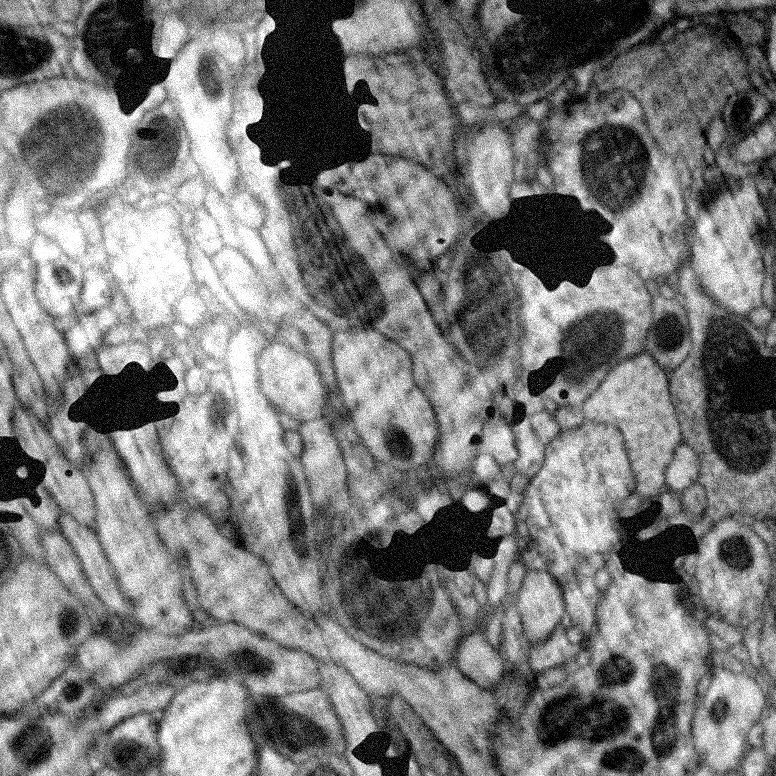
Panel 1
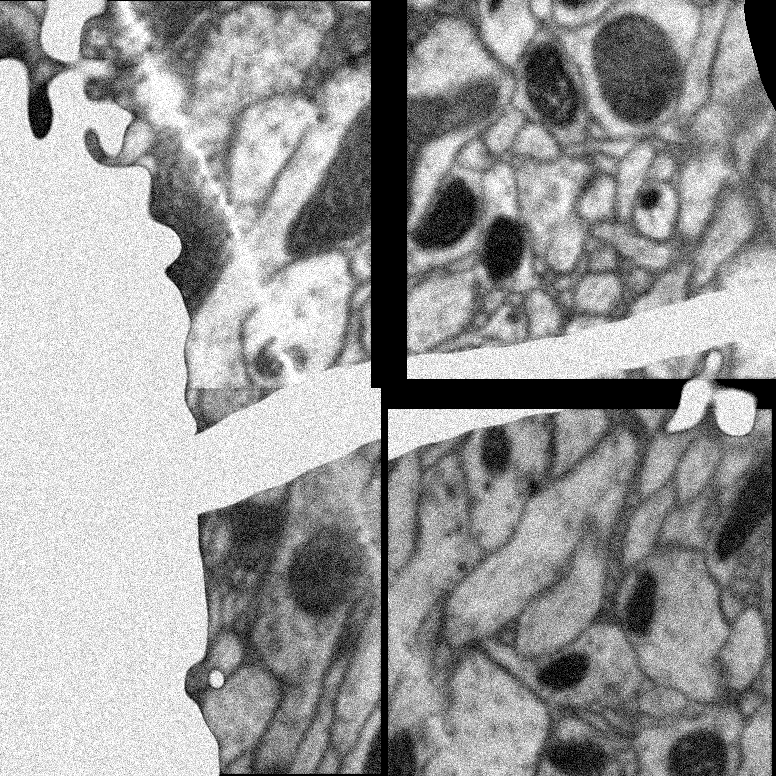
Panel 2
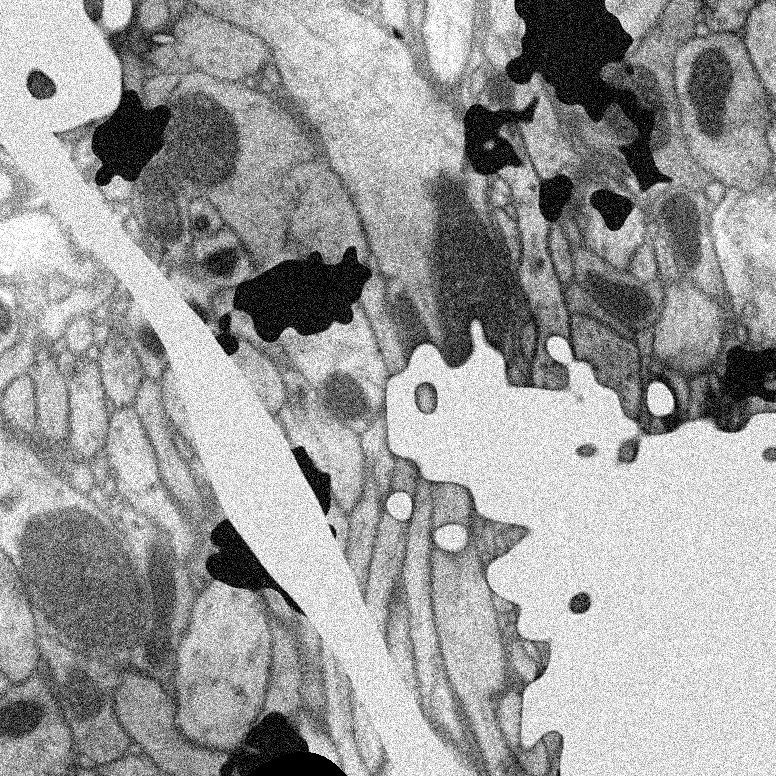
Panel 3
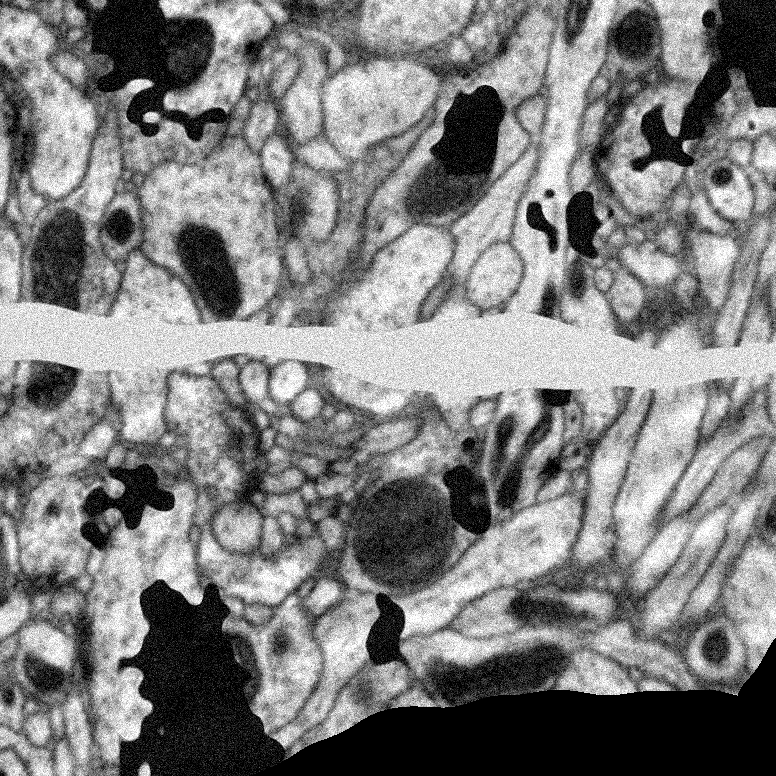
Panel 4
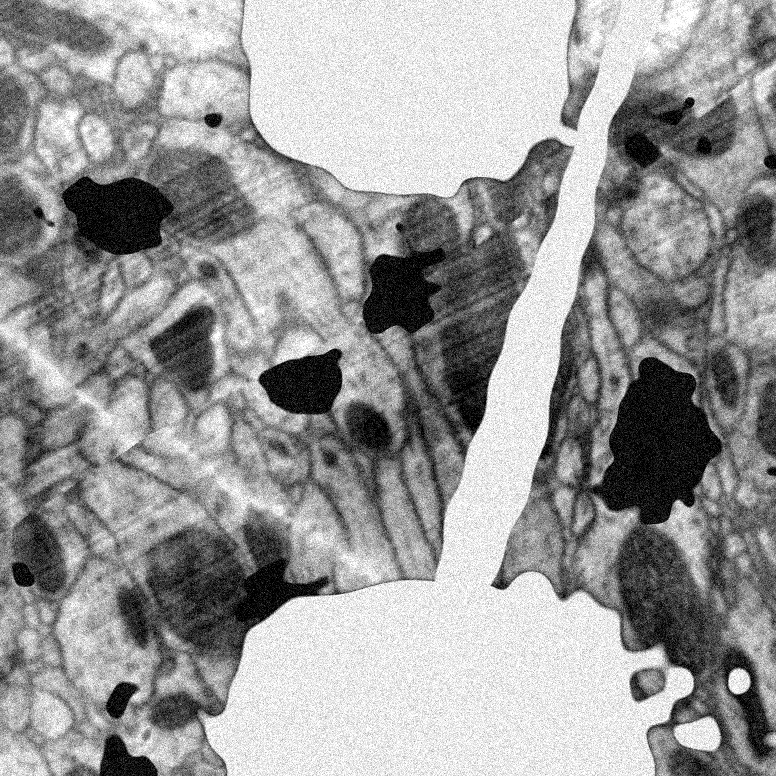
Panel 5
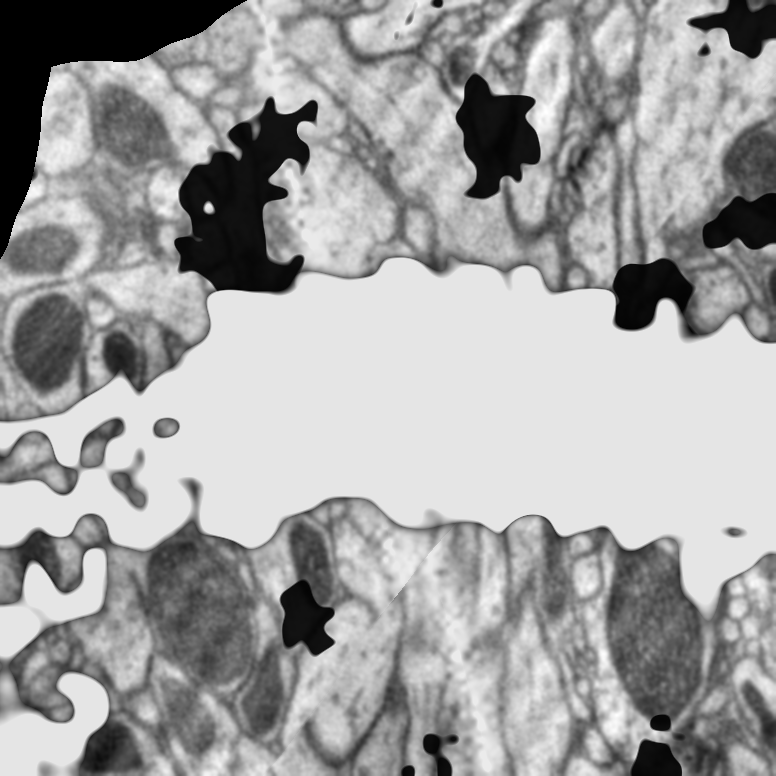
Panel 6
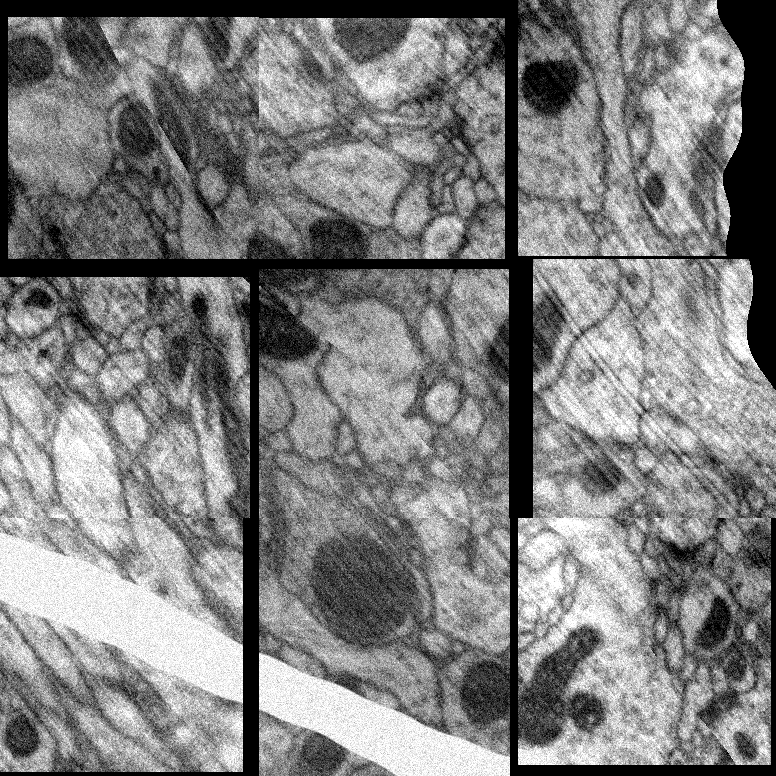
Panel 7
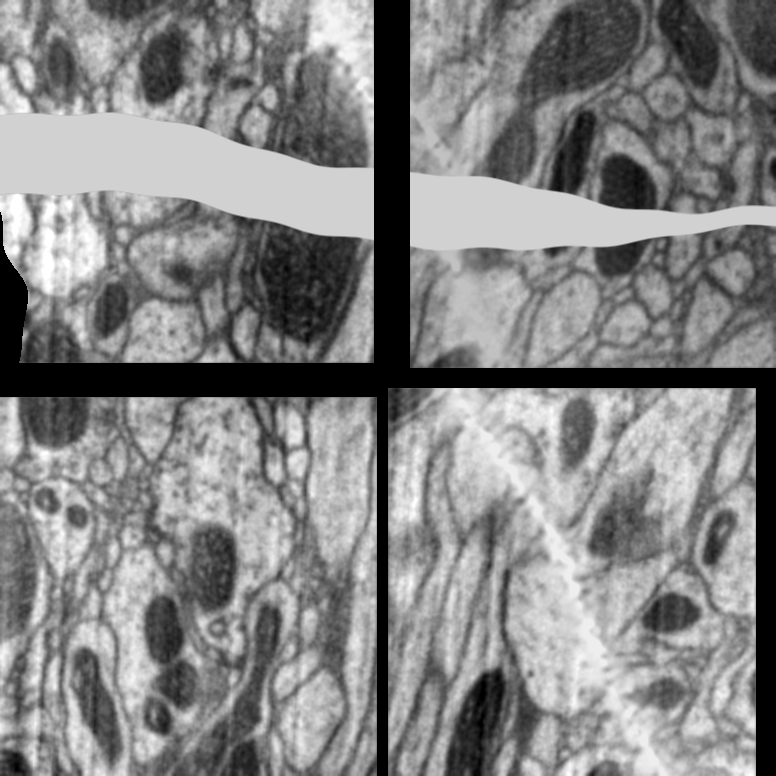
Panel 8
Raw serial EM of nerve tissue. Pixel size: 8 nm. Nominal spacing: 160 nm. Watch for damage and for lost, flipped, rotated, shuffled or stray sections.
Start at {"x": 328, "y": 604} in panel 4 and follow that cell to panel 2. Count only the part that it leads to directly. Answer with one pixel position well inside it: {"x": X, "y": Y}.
{"x": 225, "y": 656}

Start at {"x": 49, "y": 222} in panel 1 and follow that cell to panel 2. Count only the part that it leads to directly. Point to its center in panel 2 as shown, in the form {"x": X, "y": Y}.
{"x": 630, "y": 173}

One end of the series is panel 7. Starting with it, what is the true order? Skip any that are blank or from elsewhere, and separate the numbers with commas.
7, 4, 1, 2, 8, 5, 3, 6

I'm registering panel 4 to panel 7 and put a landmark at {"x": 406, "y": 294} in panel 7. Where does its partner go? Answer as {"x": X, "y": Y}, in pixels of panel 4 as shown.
{"x": 323, "y": 237}

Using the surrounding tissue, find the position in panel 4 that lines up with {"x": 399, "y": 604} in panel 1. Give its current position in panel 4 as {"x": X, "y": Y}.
{"x": 388, "y": 549}

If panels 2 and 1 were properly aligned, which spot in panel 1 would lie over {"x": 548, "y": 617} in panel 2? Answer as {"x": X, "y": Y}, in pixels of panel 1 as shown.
{"x": 171, "y": 612}

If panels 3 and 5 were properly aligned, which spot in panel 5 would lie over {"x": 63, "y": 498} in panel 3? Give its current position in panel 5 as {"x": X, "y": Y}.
{"x": 179, "y": 507}

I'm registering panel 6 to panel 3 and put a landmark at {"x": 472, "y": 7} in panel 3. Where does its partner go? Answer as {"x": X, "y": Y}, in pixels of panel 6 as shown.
{"x": 565, "y": 90}

